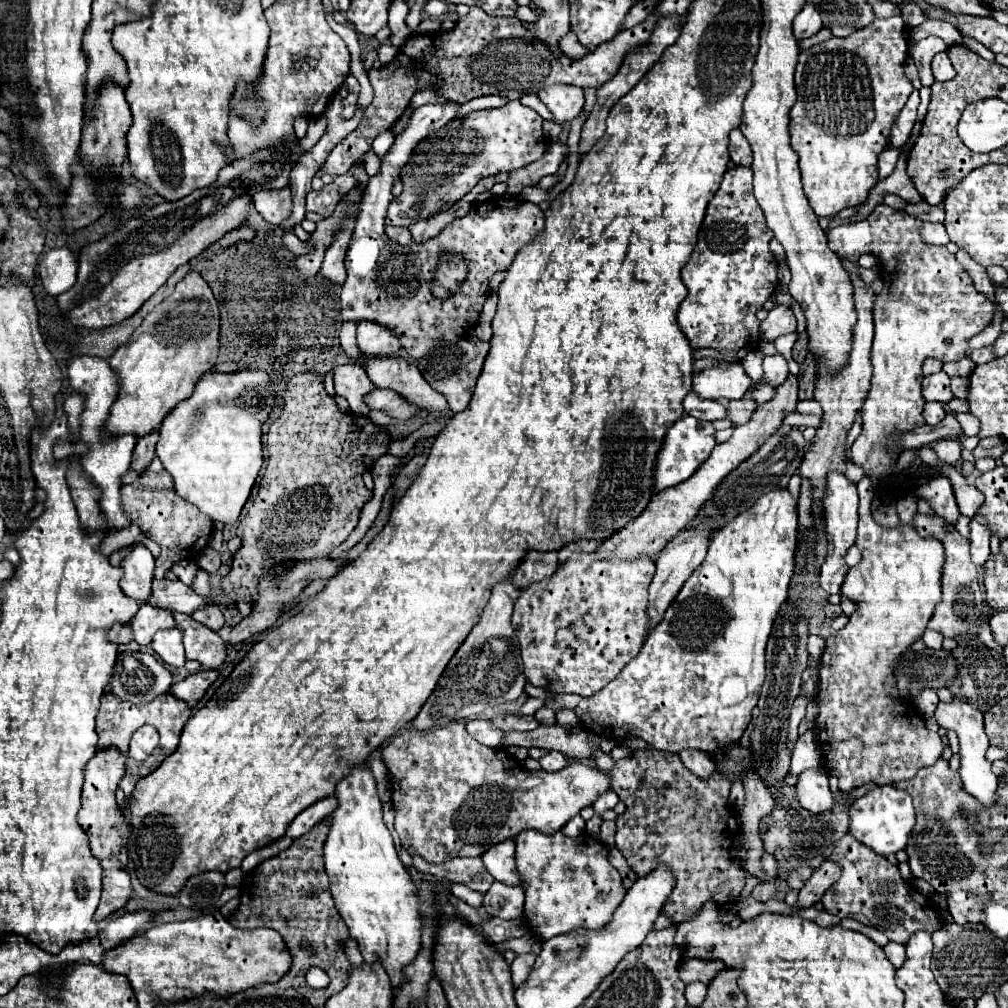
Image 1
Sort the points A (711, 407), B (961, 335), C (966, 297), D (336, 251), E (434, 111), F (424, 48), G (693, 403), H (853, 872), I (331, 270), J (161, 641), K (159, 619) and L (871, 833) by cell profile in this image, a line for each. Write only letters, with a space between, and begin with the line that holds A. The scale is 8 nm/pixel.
A G
B C
D I
E
F
H
J
K
L

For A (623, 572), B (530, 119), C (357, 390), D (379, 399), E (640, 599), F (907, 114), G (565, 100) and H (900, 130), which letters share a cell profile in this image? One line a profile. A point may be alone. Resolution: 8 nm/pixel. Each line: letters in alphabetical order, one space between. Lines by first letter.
A E
B
C
D
F H
G

